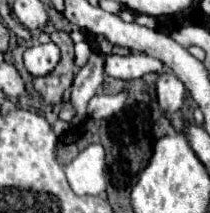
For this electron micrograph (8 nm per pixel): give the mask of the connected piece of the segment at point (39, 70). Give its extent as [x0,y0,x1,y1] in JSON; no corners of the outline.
[23,43,59,77]

